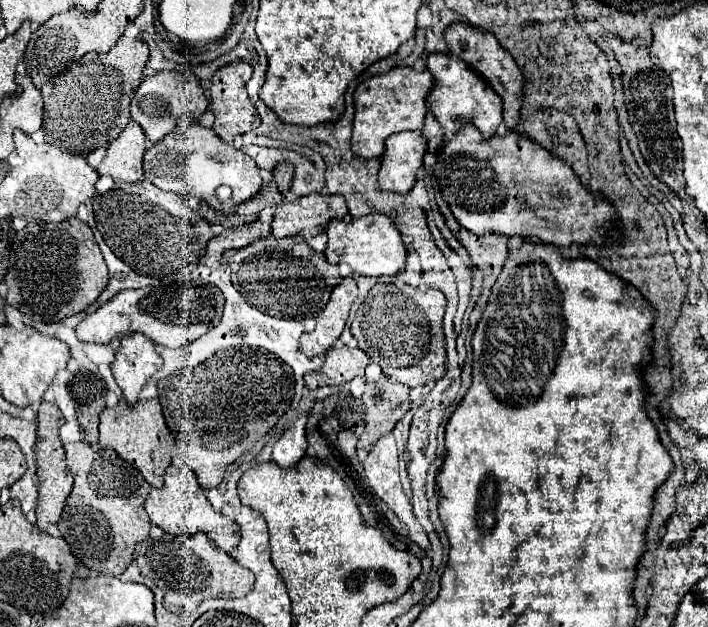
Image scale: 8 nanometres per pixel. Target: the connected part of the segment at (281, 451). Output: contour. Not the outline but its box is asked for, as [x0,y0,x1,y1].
[272,413,308,467]

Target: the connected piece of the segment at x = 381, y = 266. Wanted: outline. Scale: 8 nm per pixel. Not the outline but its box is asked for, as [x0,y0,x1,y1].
[326,213,406,275]

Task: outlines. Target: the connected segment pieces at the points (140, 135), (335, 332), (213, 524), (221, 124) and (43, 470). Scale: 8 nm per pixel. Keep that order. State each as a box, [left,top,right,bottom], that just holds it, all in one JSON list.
[[100,121,146,183],[300,279,358,357],[146,469,240,551],[210,61,260,143],[36,403,72,531]]

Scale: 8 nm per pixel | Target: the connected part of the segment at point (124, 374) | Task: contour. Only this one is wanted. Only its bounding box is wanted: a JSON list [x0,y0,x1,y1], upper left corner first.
[112,333,162,405]

